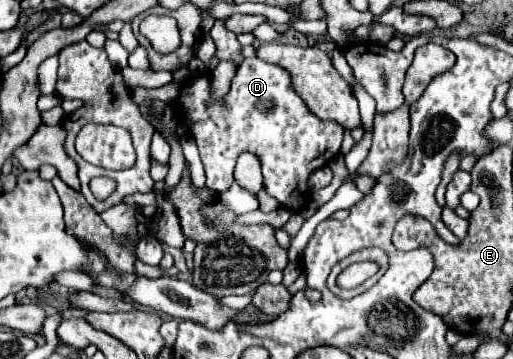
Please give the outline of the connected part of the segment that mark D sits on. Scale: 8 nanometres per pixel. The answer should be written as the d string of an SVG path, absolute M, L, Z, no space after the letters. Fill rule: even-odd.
M249 57L237 67L237 73L231 81L231 89L221 99L213 99L211 95L211 73L203 71L197 77L191 75L181 87L181 93L175 101L175 111L185 121L191 137L197 143L203 169L205 169L205 177L207 177L207 187L211 191L219 193L219 187L231 187L234 182L234 169L238 156L241 153L253 153L261 161L263 185L267 193L273 199L277 199L283 209L291 209L291 211L299 211L307 203L303 193L307 193L309 197L309 185L307 185L309 175L315 169L327 165L339 153L339 147L343 141L343 127L333 121L317 119L305 107L303 99L293 91L291 77L285 69L265 63L257 57Z

